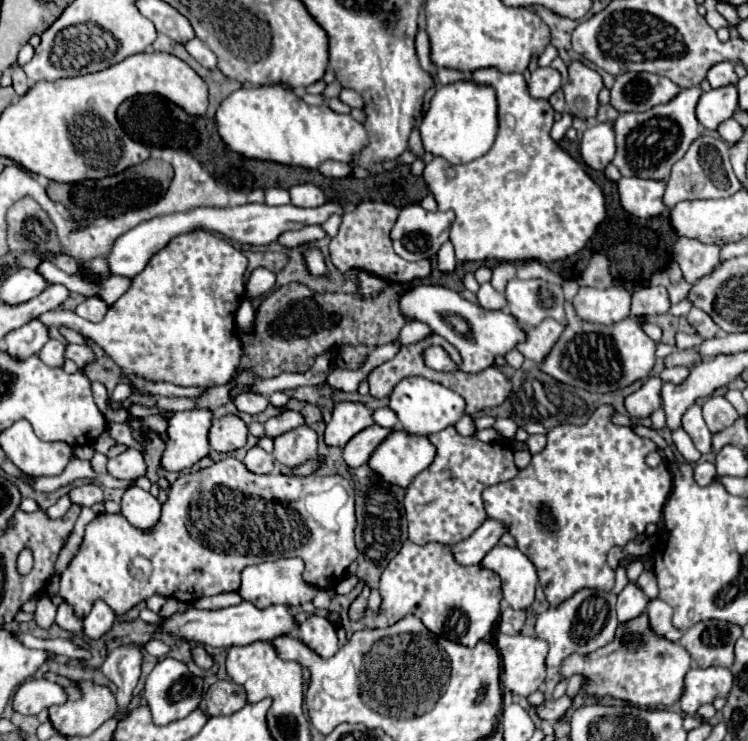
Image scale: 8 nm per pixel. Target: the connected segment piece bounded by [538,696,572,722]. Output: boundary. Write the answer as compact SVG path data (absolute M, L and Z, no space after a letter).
M564 696L564 698L560 698L560 700L550 700L550 702L546 702L546 704L542 704L542 706L538 708L538 714L540 714L542 718L550 720L550 722L556 722L556 720L570 708L570 704L572 704L572 700L570 700L568 696Z

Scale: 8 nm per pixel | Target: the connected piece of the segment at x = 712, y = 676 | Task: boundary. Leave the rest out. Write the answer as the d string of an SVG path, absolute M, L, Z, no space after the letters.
M690 668L686 674L686 692L680 698L684 714L694 716L702 704L712 704L718 696L726 698L732 688L732 672L728 668Z

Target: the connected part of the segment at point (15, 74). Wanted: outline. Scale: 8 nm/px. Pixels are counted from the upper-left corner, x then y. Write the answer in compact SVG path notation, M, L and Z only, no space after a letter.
M12 66L12 88L16 90L18 96L22 96L30 88L30 82L20 66Z

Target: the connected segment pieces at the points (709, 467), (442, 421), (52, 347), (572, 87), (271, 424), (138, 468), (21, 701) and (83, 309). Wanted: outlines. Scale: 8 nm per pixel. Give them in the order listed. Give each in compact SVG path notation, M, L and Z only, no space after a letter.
M698 462L694 464L694 480L700 486L708 486L716 478L716 468L710 462Z
M404 378L396 384L394 392L390 394L390 408L398 414L402 428L408 428L408 432L420 432L420 434L434 434L448 426L454 426L466 412L464 412L464 398L450 388L426 380L426 378Z
M50 340L48 344L44 344L44 348L40 350L40 360L48 366L58 366L62 368L64 362L66 362L66 356L64 356L64 350L66 350L66 344L60 342L60 340Z
M572 60L568 64L568 82L562 86L566 92L566 104L570 114L578 118L594 118L598 110L598 92L602 90L602 78L586 64Z
M286 410L286 412L282 412L282 414L278 414L278 416L270 418L270 420L266 420L264 432L266 432L266 436L276 438L276 436L280 436L280 434L284 434L288 430L294 430L294 428L298 428L302 424L304 424L304 418L300 416L300 412Z
M128 448L124 454L108 460L108 474L118 480L134 480L144 476L146 464L142 458L142 452L136 448Z
M26 680L14 694L14 710L20 714L38 714L44 708L66 702L66 690L50 680Z
M92 296L92 298L86 298L78 308L76 308L76 314L90 320L90 322L100 322L108 312L108 306L104 300Z

